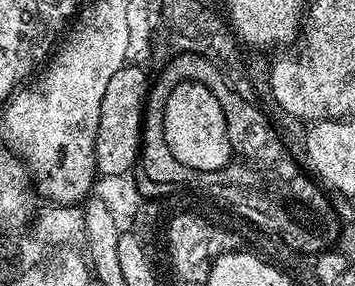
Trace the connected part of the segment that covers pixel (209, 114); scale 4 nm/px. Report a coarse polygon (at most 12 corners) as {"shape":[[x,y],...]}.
{"shape":[[198,82],[168,91],[159,124],[180,164],[233,156],[223,110]]}

